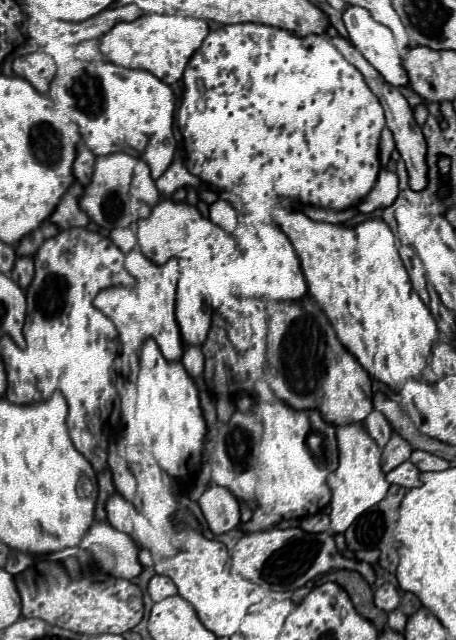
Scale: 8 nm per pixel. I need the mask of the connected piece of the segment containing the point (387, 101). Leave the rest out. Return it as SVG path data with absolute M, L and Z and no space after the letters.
M331 26L329 30L327 30L327 36L329 36L329 40L339 48L339 52L365 76L365 82L367 82L367 86L371 88L371 92L379 98L379 102L381 102L381 106L385 108L385 118L387 118L387 128L393 132L393 140L395 140L395 146L397 146L397 150L399 150L399 154L401 154L401 158L403 158L403 162L405 162L405 166L407 166L407 174L409 174L409 188L413 190L413 192L421 192L421 190L425 190L427 188L427 144L425 144L425 138L423 138L423 132L421 132L421 128L417 126L417 122L413 120L413 110L411 110L411 106L409 106L409 102L405 100L405 96L397 90L397 88L393 88L393 86L389 86L383 78L381 78L381 74L361 56L361 52L355 48L355 46L351 46L347 40L343 40L339 34L337 34L337 30Z

